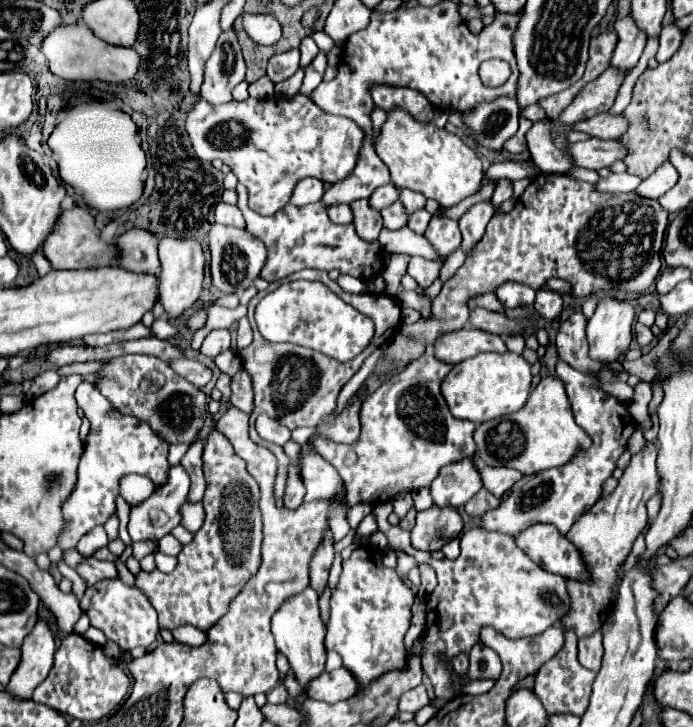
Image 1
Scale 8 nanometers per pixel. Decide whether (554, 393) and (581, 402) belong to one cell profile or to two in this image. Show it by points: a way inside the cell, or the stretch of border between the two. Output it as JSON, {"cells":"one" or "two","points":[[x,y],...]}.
{"cells":"two","points":[[575,457],[577,451],[590,447],[591,438],[574,420],[563,382],[554,374]]}

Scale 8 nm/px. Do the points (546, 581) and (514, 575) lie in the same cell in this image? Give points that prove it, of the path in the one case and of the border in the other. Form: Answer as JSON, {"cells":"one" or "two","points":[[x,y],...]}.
{"cells":"one","points":[[530,580]]}

